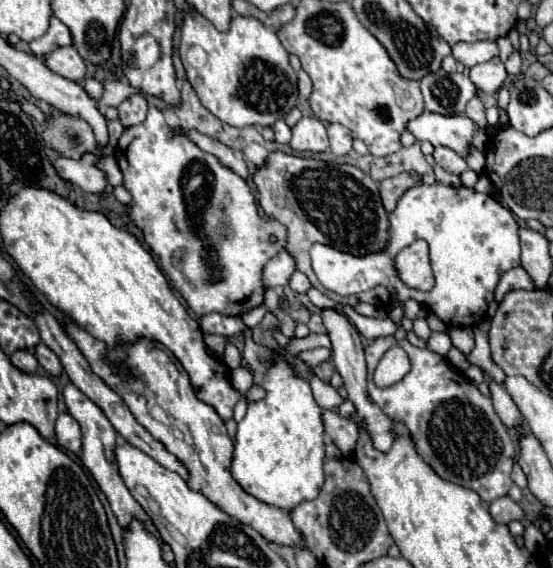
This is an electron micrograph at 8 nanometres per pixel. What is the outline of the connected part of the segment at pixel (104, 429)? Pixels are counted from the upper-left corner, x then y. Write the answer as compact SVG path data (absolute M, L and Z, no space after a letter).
M68 382L68 384L64 386L64 392L62 392L62 394L64 394L64 402L66 402L66 406L68 406L68 412L80 422L80 428L82 428L82 462L84 462L84 466L90 470L90 474L94 476L94 480L98 482L98 486L102 488L102 492L106 494L106 498L108 498L108 502L110 502L110 506L112 506L112 510L114 510L120 526L126 528L126 526L130 524L130 520L136 516L136 518L144 520L146 526L148 526L154 534L158 534L156 528L152 526L152 522L148 520L146 512L144 512L142 506L132 498L132 494L128 492L128 488L124 486L122 478L120 478L120 474L118 474L118 464L116 464L116 454L114 454L116 436L118 436L118 434L116 434L114 426L110 424L110 420L106 418L106 414L104 414L86 394L82 394L72 382Z

